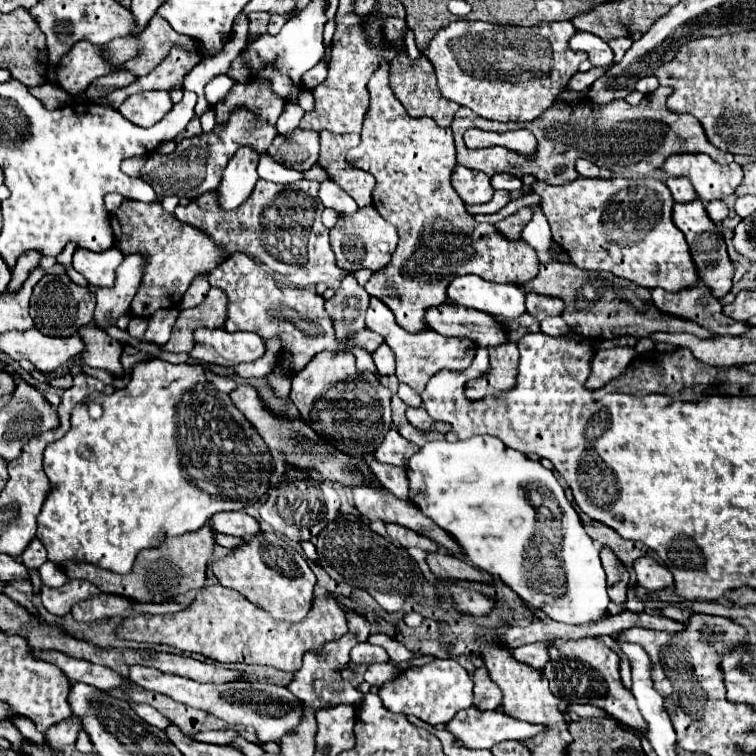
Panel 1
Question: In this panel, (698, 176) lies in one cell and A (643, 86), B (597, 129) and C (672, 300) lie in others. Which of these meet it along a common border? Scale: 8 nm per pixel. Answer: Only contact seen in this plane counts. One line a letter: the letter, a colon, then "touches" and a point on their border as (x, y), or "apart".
A: apart
B: touches (697, 152)
C: apart

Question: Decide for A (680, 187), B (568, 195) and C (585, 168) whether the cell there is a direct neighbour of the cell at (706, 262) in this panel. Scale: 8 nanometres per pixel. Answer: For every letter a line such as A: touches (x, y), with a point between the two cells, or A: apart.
A: touches (687, 201)
B: touches (686, 243)
C: apart

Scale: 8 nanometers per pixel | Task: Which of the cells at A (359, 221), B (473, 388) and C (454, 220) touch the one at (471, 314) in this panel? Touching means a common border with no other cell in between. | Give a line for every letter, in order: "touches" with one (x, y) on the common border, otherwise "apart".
A: apart
B: touches (497, 345)
C: touches (428, 308)

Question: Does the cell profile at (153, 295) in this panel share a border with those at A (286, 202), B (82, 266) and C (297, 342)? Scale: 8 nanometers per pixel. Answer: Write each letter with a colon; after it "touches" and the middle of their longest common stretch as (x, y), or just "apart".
A: touches (202, 231)
B: touches (120, 250)
C: touches (216, 266)

